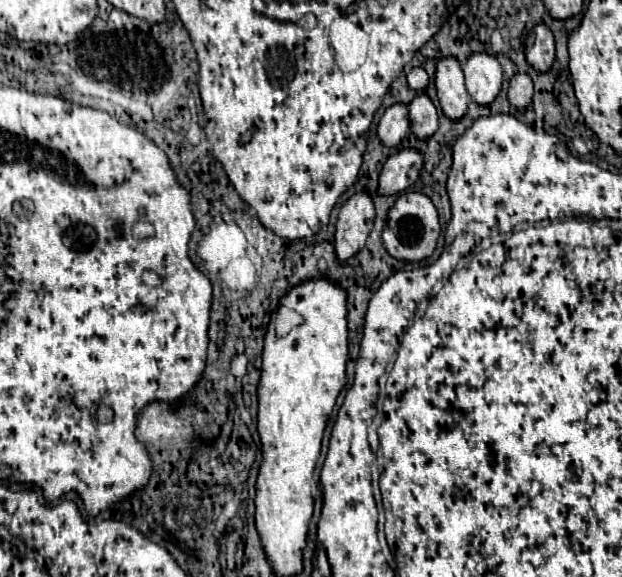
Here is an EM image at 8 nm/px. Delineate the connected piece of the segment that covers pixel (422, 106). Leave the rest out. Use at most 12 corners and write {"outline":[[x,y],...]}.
{"outline":[[424,91],[408,105],[412,133],[428,139],[438,129],[438,111]]}

